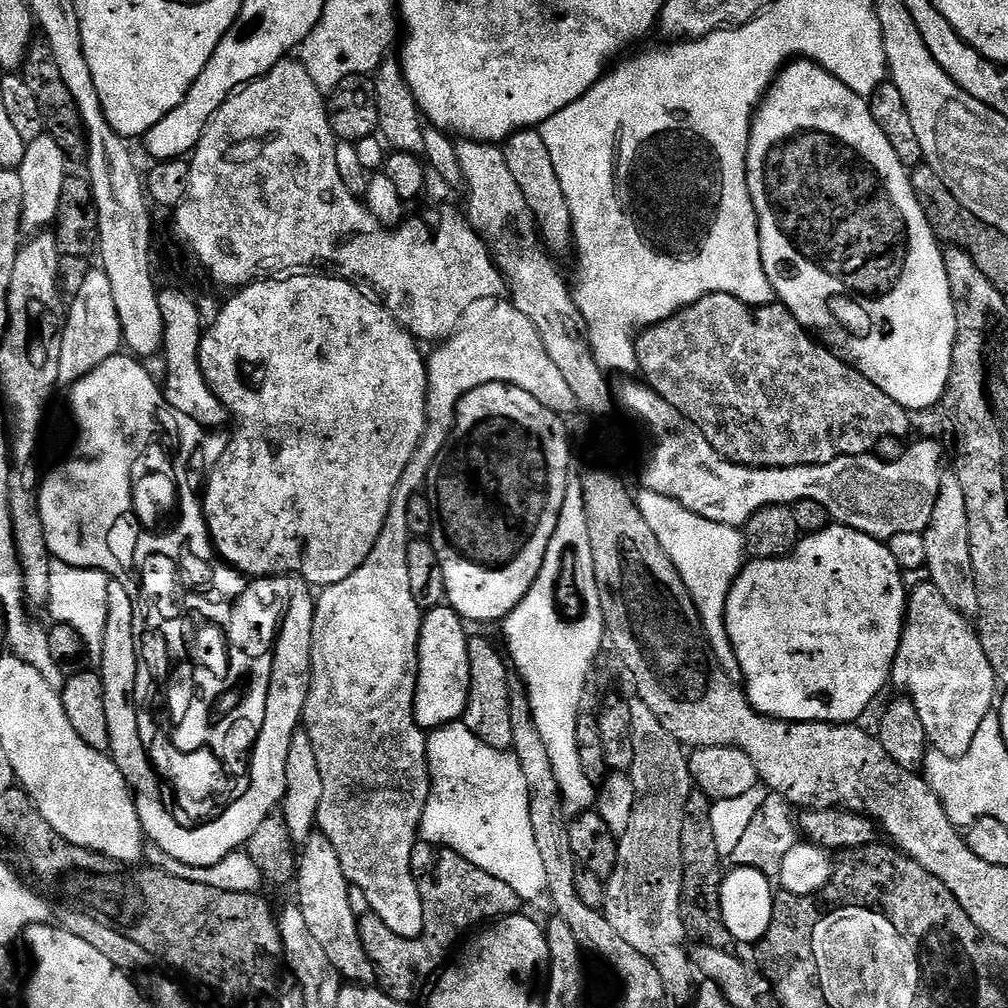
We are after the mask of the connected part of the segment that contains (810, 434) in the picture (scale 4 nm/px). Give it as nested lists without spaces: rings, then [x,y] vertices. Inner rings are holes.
[[[715,292],[704,296],[698,302],[689,304],[680,312],[675,312],[657,324],[650,324],[643,329],[636,338],[636,367],[639,375],[644,375],[647,387],[653,388],[660,397],[673,406],[688,419],[714,446],[714,450],[725,460],[734,464],[744,464],[747,468],[793,468],[794,466],[814,466],[815,464],[829,464],[843,456],[866,456],[875,449],[876,444],[887,436],[907,437],[912,428],[913,417],[909,409],[903,408],[890,394],[882,394],[870,378],[866,378],[856,368],[852,368],[846,361],[840,359],[830,348],[825,348],[815,335],[797,322],[794,314],[779,302],[753,306],[743,304],[738,298],[730,294]]]

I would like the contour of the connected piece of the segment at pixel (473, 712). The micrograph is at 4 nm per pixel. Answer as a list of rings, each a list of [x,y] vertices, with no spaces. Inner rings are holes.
[[[473,635],[469,639],[468,657],[470,658],[470,690],[462,722],[475,736],[482,738],[486,746],[494,746],[494,750],[507,752],[514,742],[514,733],[510,726],[509,663],[505,655],[502,652],[500,654],[484,636]]]

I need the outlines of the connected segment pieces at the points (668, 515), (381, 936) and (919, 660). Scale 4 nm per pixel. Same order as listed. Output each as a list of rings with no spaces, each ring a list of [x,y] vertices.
[[[647,490],[641,493],[636,496],[636,504],[646,518],[650,530],[654,530],[654,538],[662,542],[662,550],[670,554],[670,562],[674,562],[674,566],[680,571],[682,582],[686,582],[696,609],[700,612],[704,628],[710,634],[714,654],[720,657],[722,670],[726,670],[731,680],[743,681],[744,675],[736,657],[736,647],[730,642],[724,621],[732,584],[746,563],[743,531],[740,528],[710,522],[686,510],[686,506],[682,506],[674,498],[666,498],[666,494]]]
[[[417,842],[412,851],[412,873],[418,894],[422,894],[424,911],[424,929],[418,938],[411,940],[394,934],[390,926],[371,914],[361,915],[358,920],[362,946],[376,967],[379,987],[390,998],[405,1002],[411,1002],[419,994],[420,987],[441,971],[448,951],[467,928],[472,928],[483,920],[492,922],[497,918],[515,916],[522,908],[518,894],[514,894],[506,882],[494,878],[494,874],[486,874],[486,870],[478,870],[474,862],[466,862],[462,854],[449,848]]]
[[[929,582],[911,589],[908,598],[908,610],[904,621],[904,633],[900,639],[900,649],[896,655],[896,661],[892,663],[892,679],[891,687],[904,688],[903,695],[914,702],[914,710],[918,710],[918,718],[922,718],[922,726],[926,726],[926,734],[928,735],[929,745],[935,751],[946,754],[947,756],[961,756],[970,750],[970,746],[974,742],[974,734],[978,734],[978,726],[982,726],[984,719],[993,711],[994,705],[997,703],[996,688],[998,689],[998,681],[994,670],[990,666],[990,658],[984,653],[984,647],[980,641],[977,629],[970,625],[969,617],[964,616],[958,610],[954,610],[954,606],[950,606],[950,602],[946,602],[946,598]]]

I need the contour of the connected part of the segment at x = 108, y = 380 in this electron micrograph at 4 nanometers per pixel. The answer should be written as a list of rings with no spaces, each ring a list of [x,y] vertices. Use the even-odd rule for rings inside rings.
[[[117,354],[111,356],[106,362],[102,362],[102,366],[98,366],[90,372],[90,374],[84,376],[77,382],[77,384],[71,385],[70,392],[72,392],[72,420],[76,423],[76,456],[72,456],[60,469],[56,472],[56,477],[53,480],[45,479],[40,486],[40,513],[42,514],[42,530],[46,534],[46,546],[48,551],[52,553],[55,559],[62,561],[64,564],[69,564],[75,568],[97,568],[100,572],[107,572],[109,577],[118,578],[122,576],[121,566],[130,554],[130,534],[138,535],[142,533],[146,528],[143,524],[132,522],[132,519],[128,515],[131,505],[129,497],[129,485],[132,479],[129,477],[131,472],[131,466],[133,461],[136,460],[136,456],[139,456],[140,452],[144,452],[144,448],[149,449],[148,463],[151,464],[151,476],[148,479],[154,486],[154,496],[162,496],[160,502],[159,511],[163,513],[163,531],[171,532],[180,528],[182,519],[177,515],[184,514],[184,494],[182,494],[182,480],[191,482],[191,489],[198,492],[200,488],[199,481],[207,477],[208,472],[211,471],[217,464],[217,462],[224,456],[228,449],[229,437],[227,435],[220,438],[212,435],[206,430],[191,430],[192,432],[160,432],[160,419],[164,415],[170,412],[168,403],[164,400],[164,393],[158,380],[155,380],[146,369],[143,368],[141,361],[137,357],[131,354]]]

